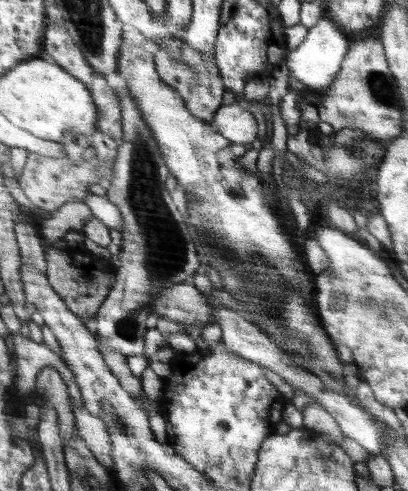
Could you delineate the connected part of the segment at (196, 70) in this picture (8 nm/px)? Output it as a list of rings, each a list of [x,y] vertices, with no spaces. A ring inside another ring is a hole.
[[[184,45],[182,51],[183,57],[180,60],[174,60],[167,50],[158,50],[155,55],[155,64],[158,65],[158,73],[164,80],[164,83],[170,84],[183,100],[187,103],[191,115],[198,116],[200,120],[212,123],[216,111],[222,106],[225,86],[218,74],[215,59],[206,62],[194,49]]]

